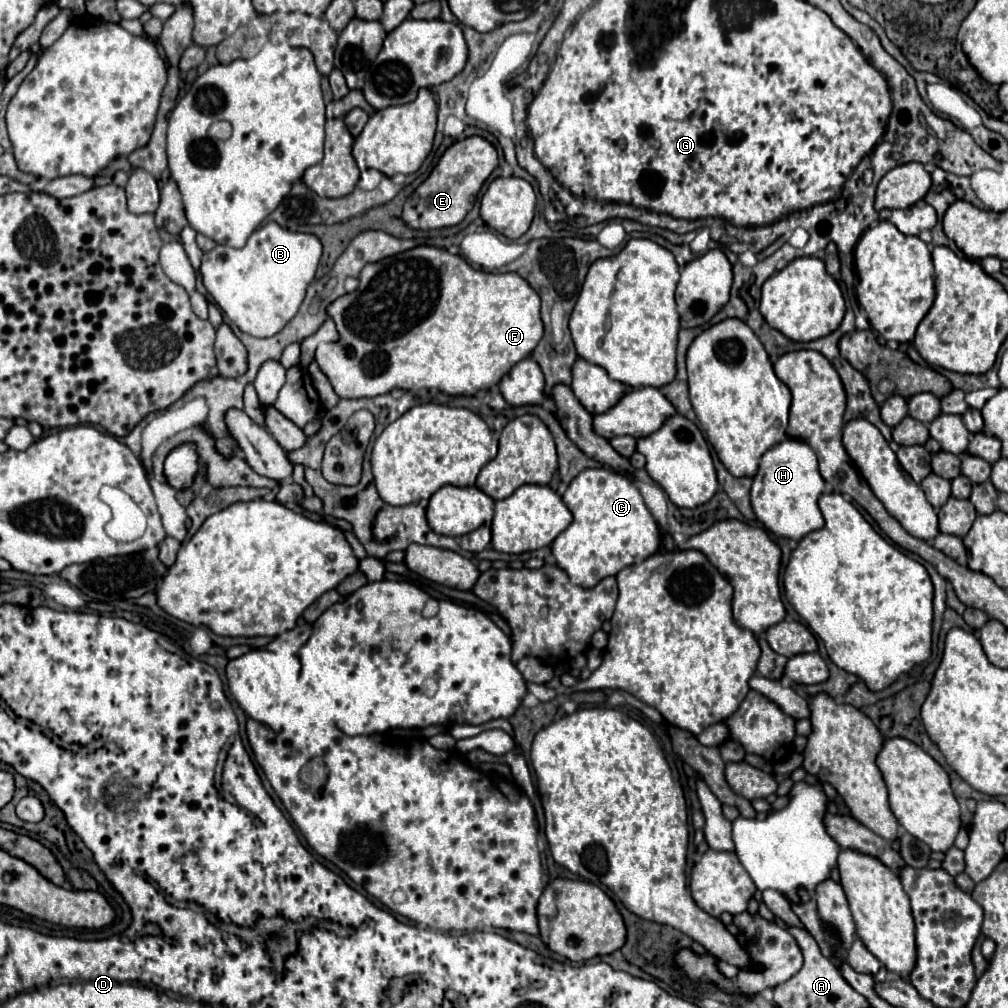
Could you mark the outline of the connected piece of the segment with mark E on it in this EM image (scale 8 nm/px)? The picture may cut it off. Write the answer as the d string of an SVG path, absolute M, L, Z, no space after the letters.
M470 136L460 142L454 142L444 152L432 174L426 178L426 182L422 182L414 190L414 194L406 200L402 220L406 222L406 226L414 230L434 230L460 224L472 210L482 184L496 166L498 166L498 154L488 140L480 136Z

